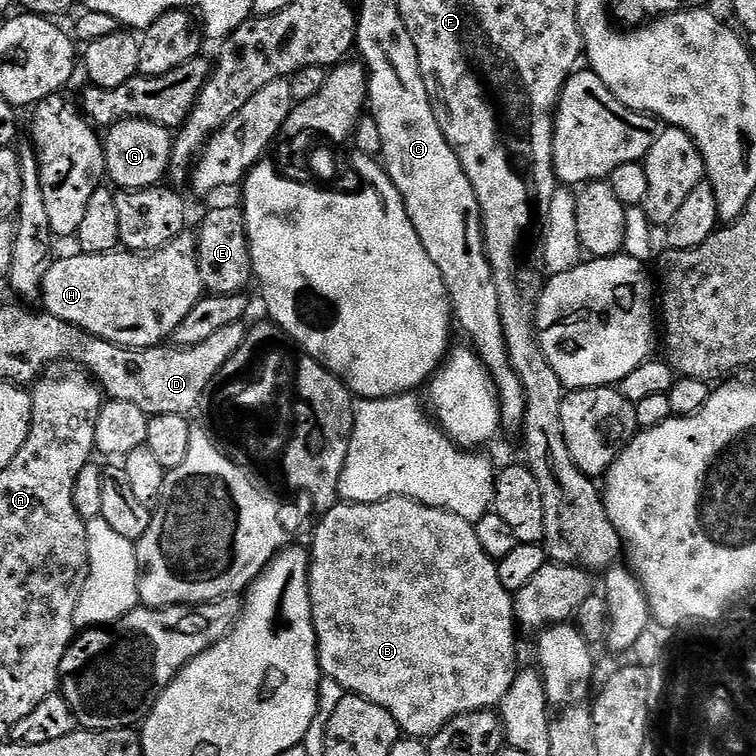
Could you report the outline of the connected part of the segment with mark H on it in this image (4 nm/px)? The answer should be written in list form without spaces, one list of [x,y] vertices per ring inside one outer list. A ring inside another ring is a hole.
[[[184,231],[181,236],[174,238],[166,246],[162,246],[153,252],[139,253],[130,252],[127,250],[117,250],[107,252],[106,254],[75,254],[76,256],[64,256],[53,259],[52,266],[46,276],[44,276],[42,292],[40,297],[41,304],[43,303],[45,313],[49,316],[56,317],[59,320],[65,321],[76,328],[83,329],[88,335],[101,337],[103,340],[111,342],[111,344],[122,345],[124,348],[151,348],[157,347],[163,343],[165,339],[171,337],[171,334],[181,325],[186,315],[190,314],[194,306],[200,299],[203,299],[206,289],[202,282],[201,272],[198,266],[198,258],[196,257],[196,238],[191,231]]]

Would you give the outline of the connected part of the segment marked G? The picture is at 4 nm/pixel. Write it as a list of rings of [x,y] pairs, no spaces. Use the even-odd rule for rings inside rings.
[[[127,119],[113,124],[102,140],[107,179],[120,190],[157,187],[172,165],[173,139],[173,133],[158,122]]]

